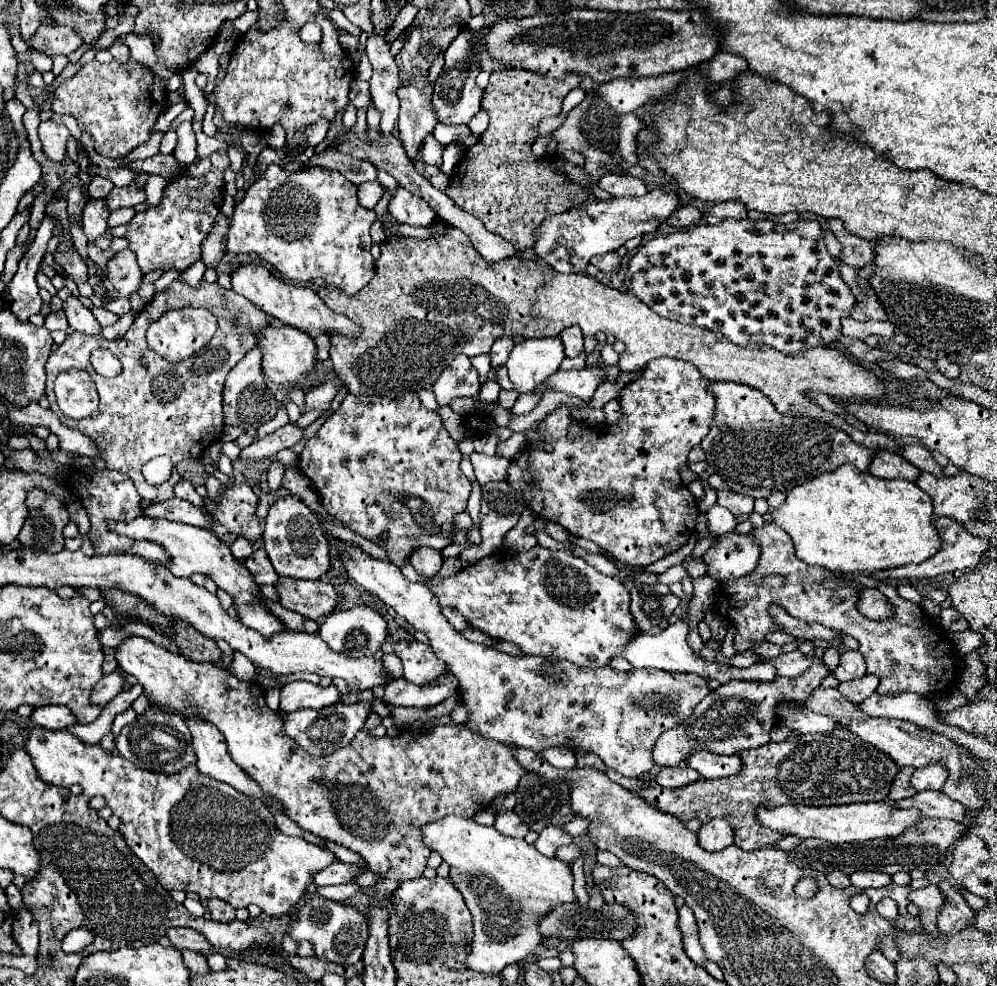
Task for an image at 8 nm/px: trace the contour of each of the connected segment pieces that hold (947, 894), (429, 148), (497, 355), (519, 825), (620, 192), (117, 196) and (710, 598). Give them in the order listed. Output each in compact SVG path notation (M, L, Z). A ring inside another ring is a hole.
M940 881L938 887L940 891L944 891L944 909L940 909L938 929L942 933L966 929L974 921L974 911L966 905L960 891L952 887L948 881Z
M428 135L428 137L424 139L422 159L424 159L424 163L428 163L428 165L436 165L436 167L442 165L442 145L440 145L432 135Z
M500 337L500 339L496 339L496 343L492 345L492 351L490 351L492 365L504 365L508 361L508 355L510 355L512 347L514 347L512 337Z
M510 811L510 813L498 813L494 827L496 827L502 835L518 837L518 839L524 839L526 833L528 833L528 825L524 825L524 821L522 821L516 813L512 813L512 811Z
M614 173L602 175L598 187L602 187L614 197L640 197L646 193L646 187L638 177L620 177Z
M134 183L126 187L114 187L106 197L108 211L116 211L118 207L134 207L138 203L144 203L146 195L144 189L138 189Z
M700 577L700 579L692 579L694 583L694 597L688 601L688 645L700 653L704 643L698 635L698 621L704 619L704 611L714 603L716 599L716 587L718 583L712 577Z

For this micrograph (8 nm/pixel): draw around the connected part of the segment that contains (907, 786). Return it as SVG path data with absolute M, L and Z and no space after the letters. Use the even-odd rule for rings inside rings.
M902 767L900 773L896 775L896 781L892 783L892 789L890 789L890 801L900 801L904 797L912 797L916 793L916 789L912 787L910 783L910 777L912 777L914 769L912 767Z

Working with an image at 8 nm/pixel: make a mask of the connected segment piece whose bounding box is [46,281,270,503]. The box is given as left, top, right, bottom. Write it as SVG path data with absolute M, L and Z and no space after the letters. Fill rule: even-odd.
M174 281L166 291L154 295L154 299L140 311L134 325L122 339L104 341L102 337L90 337L78 331L66 337L66 341L50 355L46 363L46 373L48 373L46 397L50 401L50 409L58 415L62 425L70 429L78 429L80 433L88 435L100 447L102 451L100 459L106 461L106 467L126 473L134 481L134 487L142 499L150 503L166 501L170 499L170 495L174 495L172 489L180 479L180 473L174 467L166 483L148 485L140 471L142 465L158 455L168 455L174 465L180 463L182 459L198 459L200 453L216 439L216 435L224 429L224 421L222 421L224 379L230 373L230 369L246 355L246 351L256 347L254 333L268 323L270 321L266 319L266 315L258 307L254 307L246 297L234 291L226 291L218 283L202 281L202 285L194 289L182 281ZM180 307L210 309L218 317L218 331L214 333L208 347L200 349L200 353L194 357L194 363L184 361L180 365L172 365L149 349L145 333L146 327L152 321L156 321L156 317L162 317L168 309L180 309ZM98 347L110 349L120 359L124 371L116 379L104 379L92 369L90 353ZM70 367L88 371L98 387L100 407L88 419L80 419L80 421L68 419L56 409L58 403L52 391L54 379L58 373L68 371Z

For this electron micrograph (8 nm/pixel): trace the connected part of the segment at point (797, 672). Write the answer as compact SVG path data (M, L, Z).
M796 649L796 651L792 651L792 653L782 653L782 655L772 657L772 659L766 659L766 661L768 661L770 665L774 665L774 669L776 669L776 673L778 673L780 677L794 679L794 677L800 677L810 665L818 663L820 659L818 659L818 657L810 659L810 657L802 655L802 653Z

